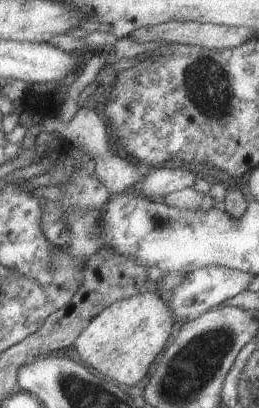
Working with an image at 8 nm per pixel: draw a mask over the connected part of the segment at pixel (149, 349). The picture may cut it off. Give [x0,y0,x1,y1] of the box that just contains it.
[76,293,172,386]

